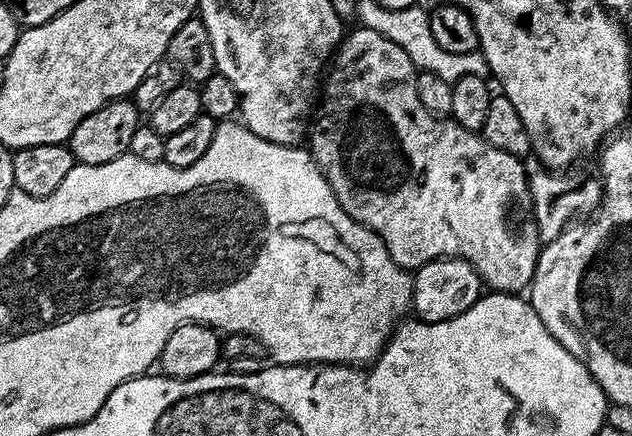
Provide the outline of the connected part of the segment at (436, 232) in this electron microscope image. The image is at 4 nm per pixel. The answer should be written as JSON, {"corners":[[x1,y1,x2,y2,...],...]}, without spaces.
{"corners":[[357,26,356,31,349,30,344,38,340,40,340,46,336,48,331,60,330,70,322,83,322,91,328,96,323,99,318,107,318,114,315,116,316,124,311,124,310,139,312,144,310,150,312,159,318,165,318,169,326,177,334,197,338,197,338,205,354,221,358,221,363,227,368,227,379,235,380,240,386,245,390,257,399,267,405,269,415,269,426,265,435,259,464,259,480,274,481,280,488,283,493,292,496,293,524,293,531,288,534,269,538,265,538,257,542,250,540,234,536,218,532,212,532,198,528,188,529,172,524,171,524,167,519,158,510,153,502,153,502,149,494,149,477,132,468,131,465,127,460,127,453,123,451,118,431,115,426,109,422,109,422,101,418,101,418,89,416,88,416,76,418,68,406,57,406,53,390,37,382,33,374,33,374,29,366,29]]}

